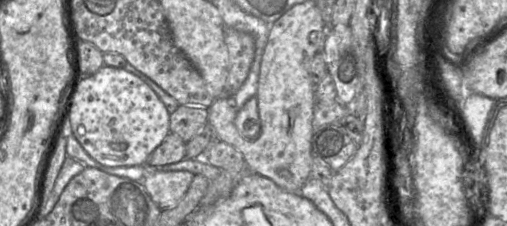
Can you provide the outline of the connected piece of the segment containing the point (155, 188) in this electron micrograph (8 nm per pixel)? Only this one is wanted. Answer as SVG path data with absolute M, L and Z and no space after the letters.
M150 171L142 184L151 199L161 209L173 209L187 192L195 175L188 171Z

